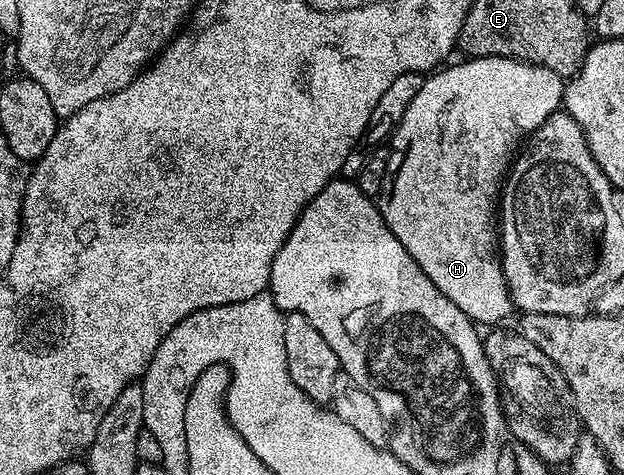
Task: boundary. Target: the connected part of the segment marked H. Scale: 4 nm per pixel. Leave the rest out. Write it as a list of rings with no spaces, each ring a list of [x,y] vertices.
[[[482,55],[464,61],[434,70],[422,82],[419,93],[411,97],[407,113],[391,135],[379,219],[399,237],[399,245],[411,253],[419,269],[435,281],[439,293],[455,301],[474,324],[497,325],[515,311],[499,258],[499,188],[523,140],[562,106],[565,83],[551,69],[521,59]]]

